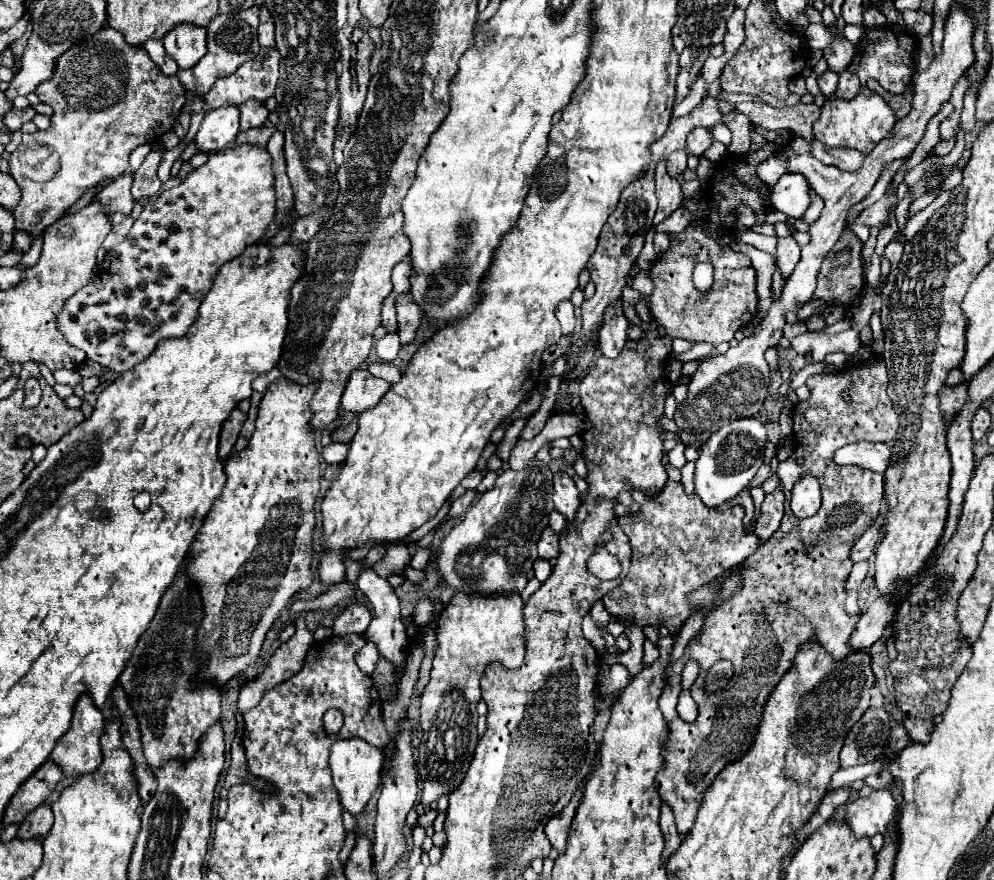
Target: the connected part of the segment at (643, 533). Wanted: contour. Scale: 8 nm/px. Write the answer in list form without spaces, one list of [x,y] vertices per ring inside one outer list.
[[[666,482],[664,490],[650,498],[632,518],[618,518],[622,530],[630,538],[632,568],[628,576],[610,590],[602,602],[608,612],[622,620],[632,614],[638,626],[664,624],[670,634],[676,634],[690,616],[686,608],[686,592],[726,576],[734,564],[746,560],[760,546],[754,532],[746,532],[744,508],[732,506],[727,510],[708,510],[698,496],[686,496],[682,484]]]

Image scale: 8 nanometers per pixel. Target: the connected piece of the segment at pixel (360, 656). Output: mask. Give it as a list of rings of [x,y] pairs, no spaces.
[[[368,640],[366,646],[356,652],[356,664],[358,664],[358,668],[360,668],[362,672],[366,672],[366,674],[370,676],[370,672],[374,670],[376,660],[378,660],[378,648],[376,648],[374,642]]]

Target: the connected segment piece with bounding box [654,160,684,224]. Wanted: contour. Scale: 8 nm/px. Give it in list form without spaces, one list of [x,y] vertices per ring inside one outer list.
[[[664,160],[656,164],[654,180],[656,180],[656,196],[658,196],[658,210],[654,216],[654,224],[658,224],[666,216],[670,216],[682,204],[684,198],[682,198],[680,184],[666,174],[666,162]]]

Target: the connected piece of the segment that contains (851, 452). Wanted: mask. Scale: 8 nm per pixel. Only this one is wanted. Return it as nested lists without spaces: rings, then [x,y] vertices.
[[[858,442],[846,448],[840,448],[834,458],[836,464],[856,464],[868,468],[872,472],[884,474],[890,462],[890,446],[888,444],[874,444],[874,442]]]

